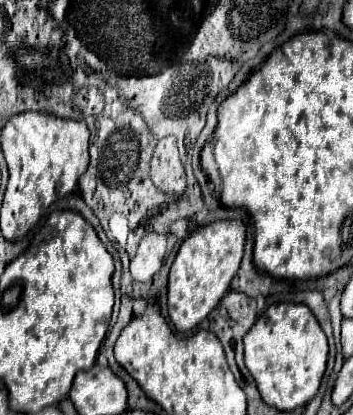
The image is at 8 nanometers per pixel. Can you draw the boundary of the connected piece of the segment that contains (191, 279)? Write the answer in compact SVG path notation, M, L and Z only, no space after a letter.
M215 221L195 229L179 247L167 281L167 311L177 331L199 325L229 291L245 247L245 225L241 221Z

